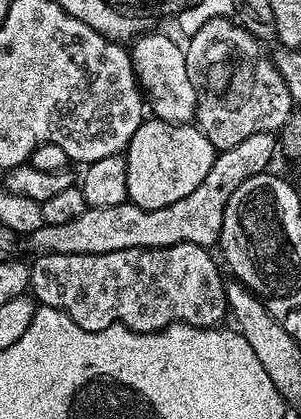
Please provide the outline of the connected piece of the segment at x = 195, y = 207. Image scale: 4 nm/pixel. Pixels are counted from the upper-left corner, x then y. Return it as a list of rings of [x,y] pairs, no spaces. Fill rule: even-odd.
[[[273,132],[254,133],[254,137],[246,137],[246,141],[234,145],[234,149],[219,152],[202,185],[198,185],[190,197],[182,197],[182,201],[174,201],[174,205],[166,205],[166,209],[147,211],[127,201],[122,205],[110,205],[110,209],[89,207],[82,217],[74,217],[74,221],[66,221],[66,225],[45,223],[43,227],[34,229],[34,233],[27,236],[26,243],[40,257],[79,257],[135,247],[169,247],[179,243],[211,248],[219,244],[222,217],[230,193],[234,193],[242,181],[265,174],[271,168],[268,166],[272,158],[277,158],[277,155],[278,139]]]

